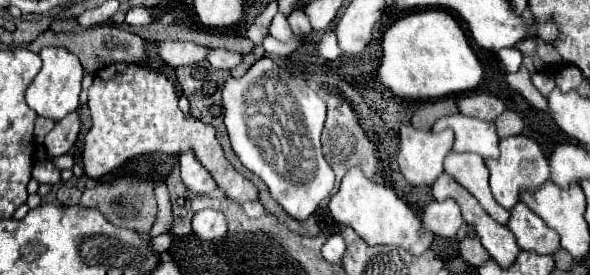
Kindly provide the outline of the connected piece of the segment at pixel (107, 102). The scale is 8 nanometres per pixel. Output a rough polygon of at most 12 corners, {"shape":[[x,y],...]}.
{"shape":[[141,65],[93,79],[83,169],[99,179],[137,155],[193,151],[225,197],[257,187],[225,159],[215,129],[179,109]]}

